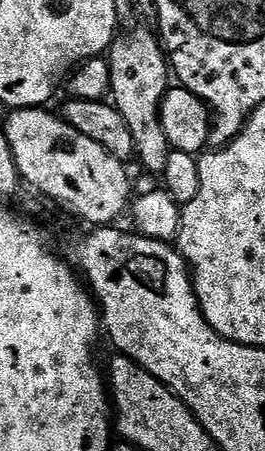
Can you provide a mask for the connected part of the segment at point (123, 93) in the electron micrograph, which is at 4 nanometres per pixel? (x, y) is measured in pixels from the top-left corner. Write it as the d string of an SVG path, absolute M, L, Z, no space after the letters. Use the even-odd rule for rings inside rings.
M132 28L128 33L117 35L106 56L110 66L110 100L118 114L126 118L130 134L134 134L135 159L148 172L162 174L166 170L166 158L174 150L162 130L160 104L164 101L170 81L170 65L164 45L157 33L148 28Z

